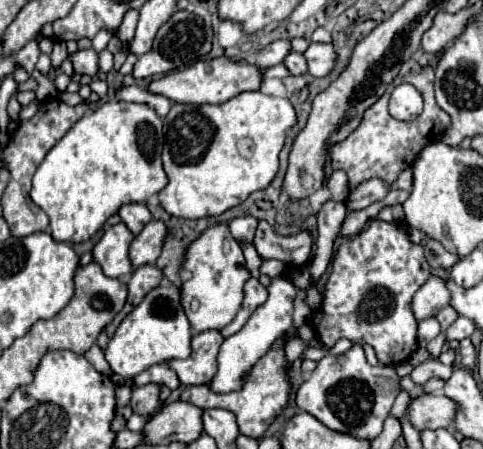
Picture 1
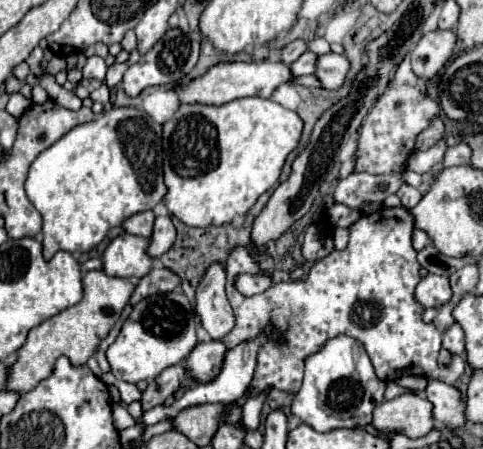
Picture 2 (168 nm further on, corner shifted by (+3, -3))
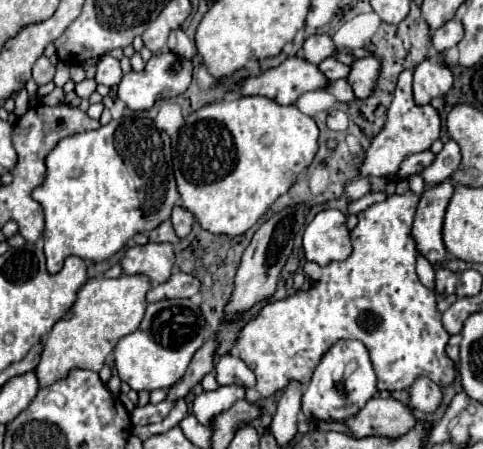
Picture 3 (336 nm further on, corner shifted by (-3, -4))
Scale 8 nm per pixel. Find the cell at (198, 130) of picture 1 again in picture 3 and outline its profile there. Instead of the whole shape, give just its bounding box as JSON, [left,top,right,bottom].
[172,97,318,235]

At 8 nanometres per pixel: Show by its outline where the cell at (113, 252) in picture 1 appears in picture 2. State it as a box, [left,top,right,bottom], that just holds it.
[102,234,152,278]

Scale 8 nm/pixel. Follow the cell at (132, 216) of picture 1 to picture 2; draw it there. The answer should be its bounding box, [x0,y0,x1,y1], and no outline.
[122,210,154,238]

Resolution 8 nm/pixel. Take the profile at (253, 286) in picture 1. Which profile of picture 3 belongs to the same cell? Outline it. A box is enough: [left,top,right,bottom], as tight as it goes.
[236,191,456,403]

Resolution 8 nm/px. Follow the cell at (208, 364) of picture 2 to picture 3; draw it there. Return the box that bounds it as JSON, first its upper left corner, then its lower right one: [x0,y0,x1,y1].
[216,355,256,389]

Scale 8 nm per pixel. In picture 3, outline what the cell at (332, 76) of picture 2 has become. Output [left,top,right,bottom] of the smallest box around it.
[348,57,380,99]

